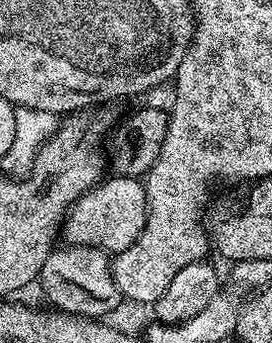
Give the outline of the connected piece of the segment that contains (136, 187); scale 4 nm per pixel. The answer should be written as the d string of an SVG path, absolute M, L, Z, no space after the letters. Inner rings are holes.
M114 175L103 178L98 186L84 193L72 205L62 224L61 234L67 244L75 247L101 247L107 253L128 249L146 224L146 184L132 175Z

